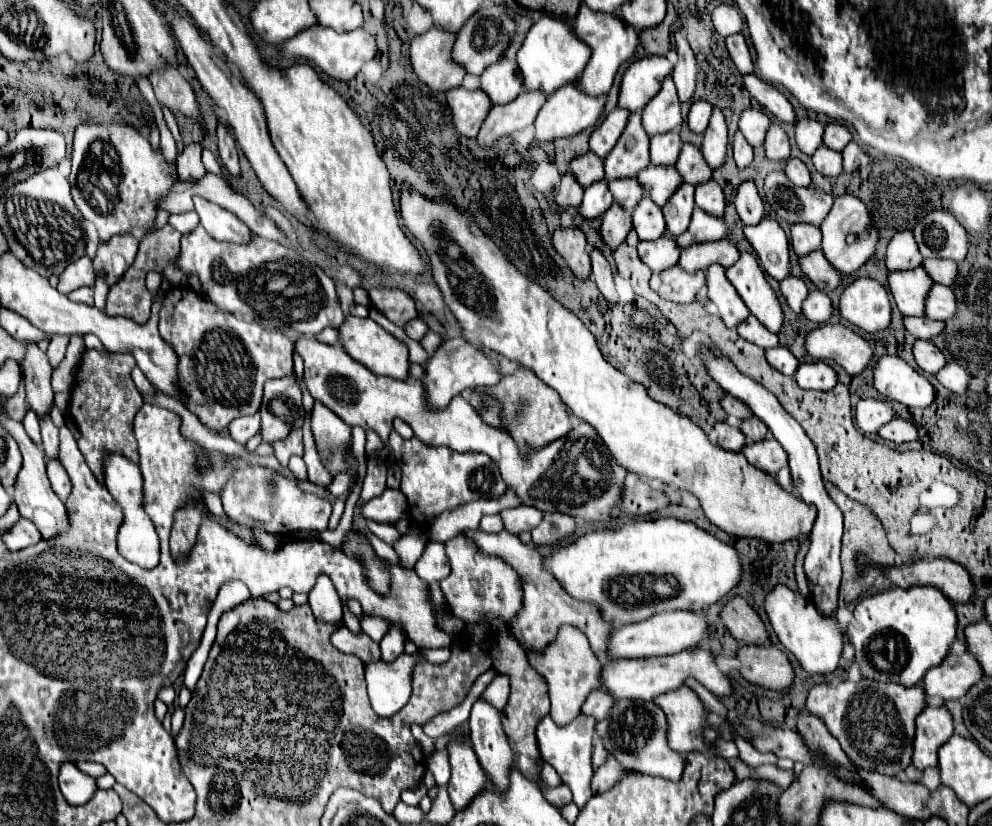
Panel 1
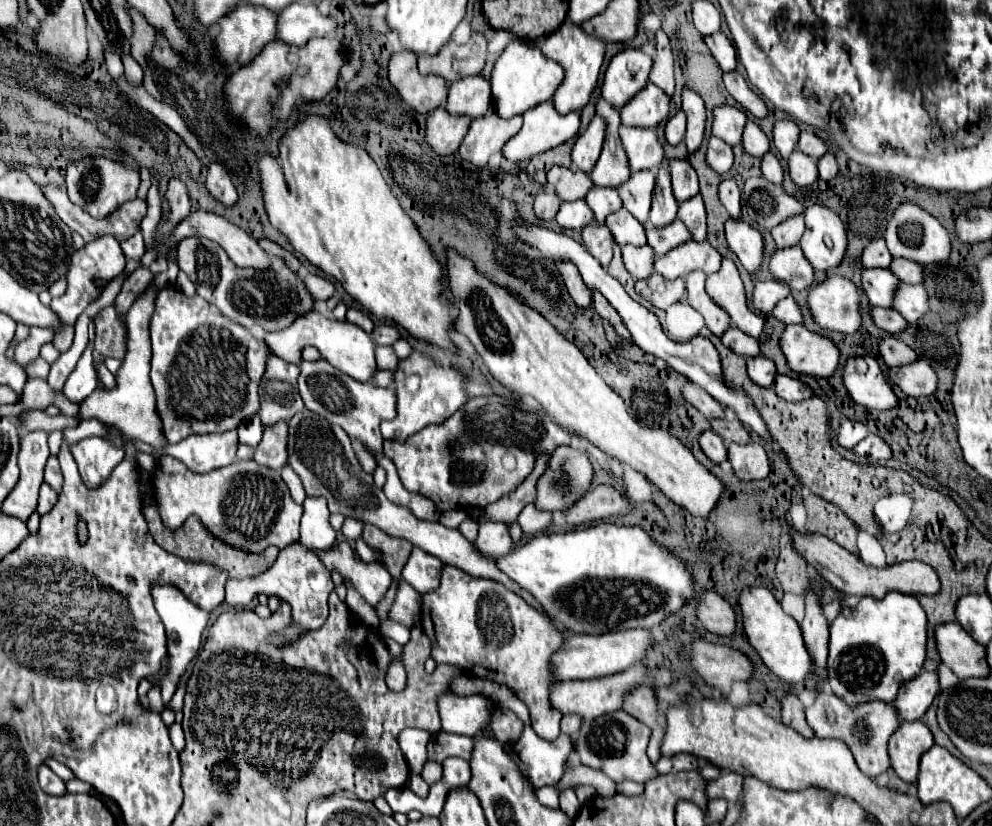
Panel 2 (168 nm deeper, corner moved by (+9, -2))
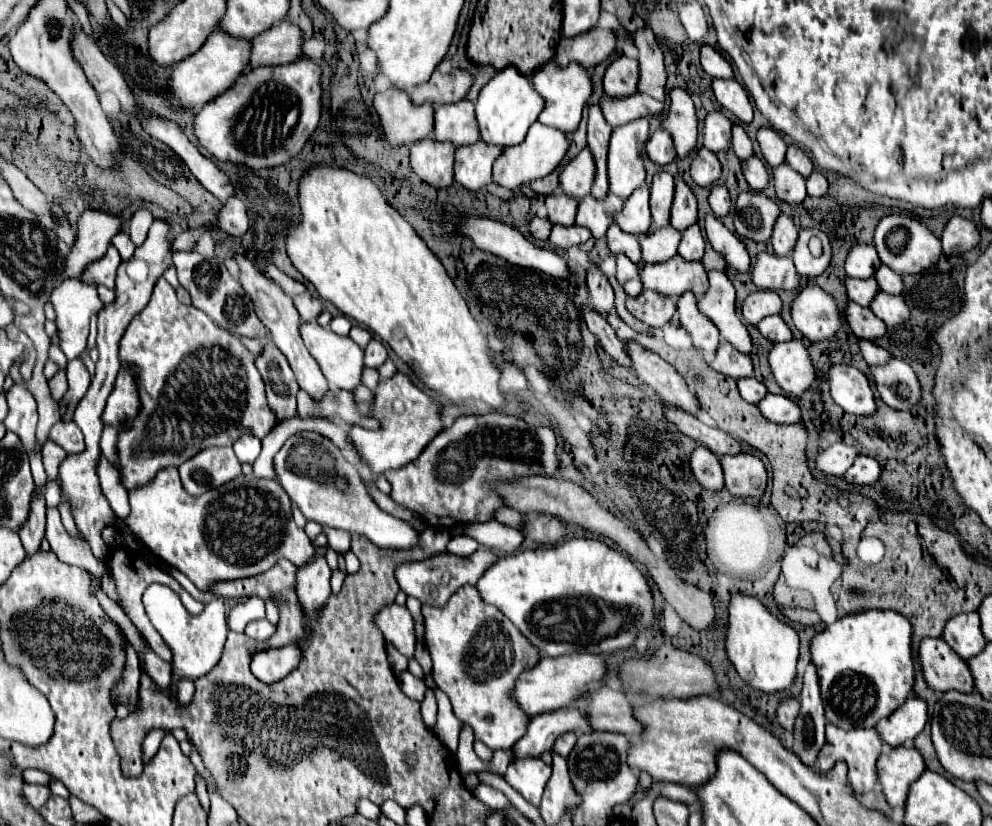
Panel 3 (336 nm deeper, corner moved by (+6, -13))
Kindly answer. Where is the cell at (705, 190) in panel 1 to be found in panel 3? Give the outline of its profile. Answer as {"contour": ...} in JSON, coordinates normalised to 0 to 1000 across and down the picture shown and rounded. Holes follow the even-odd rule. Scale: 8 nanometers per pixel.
{"contour":[[[704,271],[696,274],[696,278],[692,278],[688,283],[688,293],[683,298],[683,310],[688,310],[694,317],[706,315],[710,310],[710,288],[708,288]]]}

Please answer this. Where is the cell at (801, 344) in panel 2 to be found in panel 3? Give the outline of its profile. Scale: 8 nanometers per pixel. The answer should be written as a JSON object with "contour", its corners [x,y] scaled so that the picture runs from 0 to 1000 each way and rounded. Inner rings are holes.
{"contour":[[[804,412],[780,416],[774,429],[780,460],[794,479],[808,479],[823,460],[823,448],[815,433],[813,421]]]}

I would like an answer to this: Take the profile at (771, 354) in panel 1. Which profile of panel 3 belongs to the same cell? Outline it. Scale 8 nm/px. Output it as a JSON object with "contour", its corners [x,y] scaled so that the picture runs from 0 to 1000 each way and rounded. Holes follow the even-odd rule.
{"contour":[[[746,458],[742,467],[744,467],[746,479],[754,489],[764,489],[772,479],[772,467],[768,467],[768,462],[764,462],[762,458]]]}

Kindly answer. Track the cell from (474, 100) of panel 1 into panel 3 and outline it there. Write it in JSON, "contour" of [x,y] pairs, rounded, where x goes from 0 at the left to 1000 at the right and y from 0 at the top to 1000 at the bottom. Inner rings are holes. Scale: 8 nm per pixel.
{"contour":[[[433,167],[419,172],[417,177],[413,177],[413,203],[425,220],[429,220],[438,228],[450,228],[456,223],[454,201],[458,199],[458,182],[460,179],[454,177],[454,172],[433,172]]]}

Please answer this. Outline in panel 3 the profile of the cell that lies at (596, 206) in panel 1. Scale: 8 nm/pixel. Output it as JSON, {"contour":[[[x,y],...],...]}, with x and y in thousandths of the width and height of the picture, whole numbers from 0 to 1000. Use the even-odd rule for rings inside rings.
{"contour":[[[556,274],[556,283],[552,291],[560,300],[575,300],[575,298],[589,295],[595,286],[597,286],[595,278],[587,274]]]}

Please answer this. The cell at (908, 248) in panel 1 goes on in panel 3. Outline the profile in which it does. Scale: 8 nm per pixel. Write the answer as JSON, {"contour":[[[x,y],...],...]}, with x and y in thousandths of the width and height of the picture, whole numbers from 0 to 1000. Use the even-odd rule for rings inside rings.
{"contour":[[[861,295],[851,317],[851,327],[857,337],[877,337],[885,322],[885,308],[879,295]]]}

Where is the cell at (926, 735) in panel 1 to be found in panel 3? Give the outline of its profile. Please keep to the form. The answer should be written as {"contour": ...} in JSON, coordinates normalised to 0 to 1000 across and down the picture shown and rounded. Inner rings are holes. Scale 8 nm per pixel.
{"contour":[[[905,903],[905,908],[891,908],[885,918],[885,949],[897,978],[909,976],[913,956],[931,935],[931,920],[919,903]]]}

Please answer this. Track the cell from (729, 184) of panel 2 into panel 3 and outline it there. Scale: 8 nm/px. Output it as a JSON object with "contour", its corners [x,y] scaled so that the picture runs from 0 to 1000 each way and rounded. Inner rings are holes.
{"contour":[[[720,225],[716,230],[716,237],[714,237],[714,245],[716,245],[716,252],[718,257],[726,264],[726,262],[732,262],[736,257],[736,235],[732,230],[732,225]]]}

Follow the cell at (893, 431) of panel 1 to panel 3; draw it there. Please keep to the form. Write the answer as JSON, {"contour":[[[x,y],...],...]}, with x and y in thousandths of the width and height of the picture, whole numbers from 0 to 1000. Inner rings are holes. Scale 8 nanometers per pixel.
{"contour":[[[865,552],[857,569],[851,574],[851,581],[861,588],[881,586],[887,576],[887,562],[877,552]]]}

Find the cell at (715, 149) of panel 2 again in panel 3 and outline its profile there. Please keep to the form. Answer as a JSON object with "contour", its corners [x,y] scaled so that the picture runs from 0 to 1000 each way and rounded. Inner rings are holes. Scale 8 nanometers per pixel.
{"contour":[[[706,179],[700,184],[698,199],[696,199],[696,213],[704,225],[716,225],[718,220],[724,218],[726,208],[728,208],[728,203],[726,203],[726,196],[720,184],[716,184],[712,179]]]}

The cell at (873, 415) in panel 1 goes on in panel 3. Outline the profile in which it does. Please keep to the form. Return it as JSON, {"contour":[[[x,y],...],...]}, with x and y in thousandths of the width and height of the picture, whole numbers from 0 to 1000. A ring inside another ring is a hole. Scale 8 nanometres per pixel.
{"contour":[[[845,535],[825,550],[823,567],[833,576],[851,576],[851,571],[859,564],[863,552],[865,547],[861,540]]]}

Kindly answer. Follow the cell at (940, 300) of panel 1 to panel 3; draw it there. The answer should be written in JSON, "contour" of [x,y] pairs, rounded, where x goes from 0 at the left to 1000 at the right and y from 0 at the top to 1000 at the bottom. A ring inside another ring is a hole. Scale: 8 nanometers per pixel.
{"contour":[[[885,354],[883,361],[877,368],[877,375],[895,395],[903,395],[909,392],[913,385],[917,385],[917,375],[913,375],[913,368],[909,363],[909,358],[897,358],[897,356],[889,356]]]}

